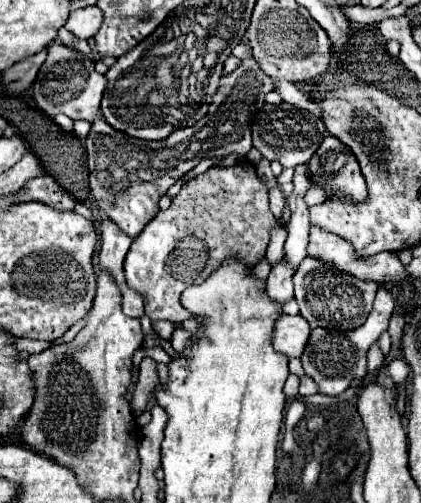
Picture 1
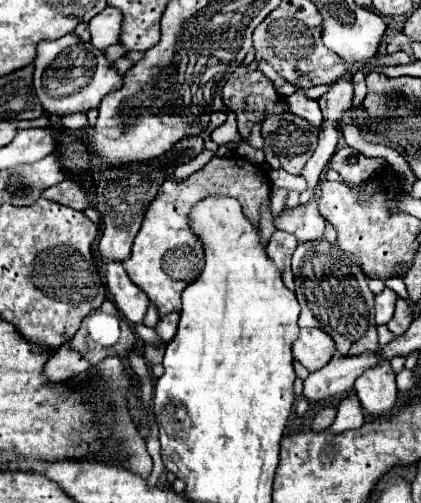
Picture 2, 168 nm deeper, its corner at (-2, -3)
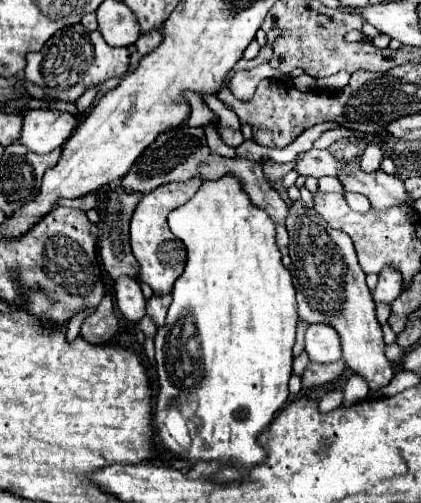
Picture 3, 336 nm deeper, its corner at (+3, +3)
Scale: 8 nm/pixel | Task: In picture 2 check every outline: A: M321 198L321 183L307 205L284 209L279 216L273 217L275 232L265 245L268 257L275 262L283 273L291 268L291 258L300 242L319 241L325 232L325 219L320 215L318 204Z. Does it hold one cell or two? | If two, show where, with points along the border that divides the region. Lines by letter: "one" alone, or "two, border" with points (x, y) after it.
A: two, border (277, 230), (289, 232), (298, 243)

